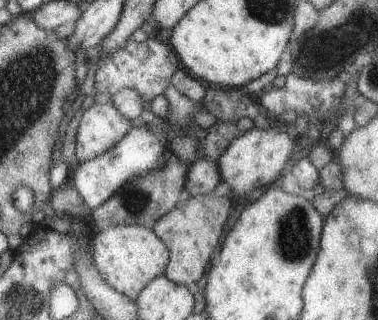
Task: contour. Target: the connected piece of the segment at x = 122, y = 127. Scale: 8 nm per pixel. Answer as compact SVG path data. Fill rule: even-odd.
M108 101L105 104L94 103L85 110L79 122L76 135L76 162L87 161L100 153L108 150L113 144L116 144L132 127L131 120L122 116L118 109Z

